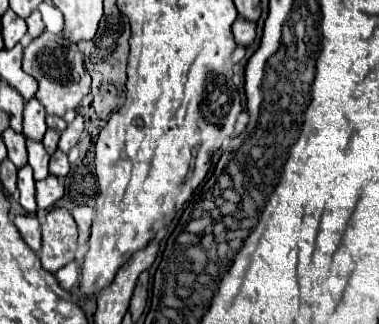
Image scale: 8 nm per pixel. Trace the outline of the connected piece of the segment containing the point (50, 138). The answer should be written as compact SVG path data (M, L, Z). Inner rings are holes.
M48 129L48 131L46 131L46 135L44 135L44 139L42 139L42 145L46 147L46 151L48 151L50 155L56 151L58 139L60 139L60 133L58 133L58 131L54 131L54 129Z

